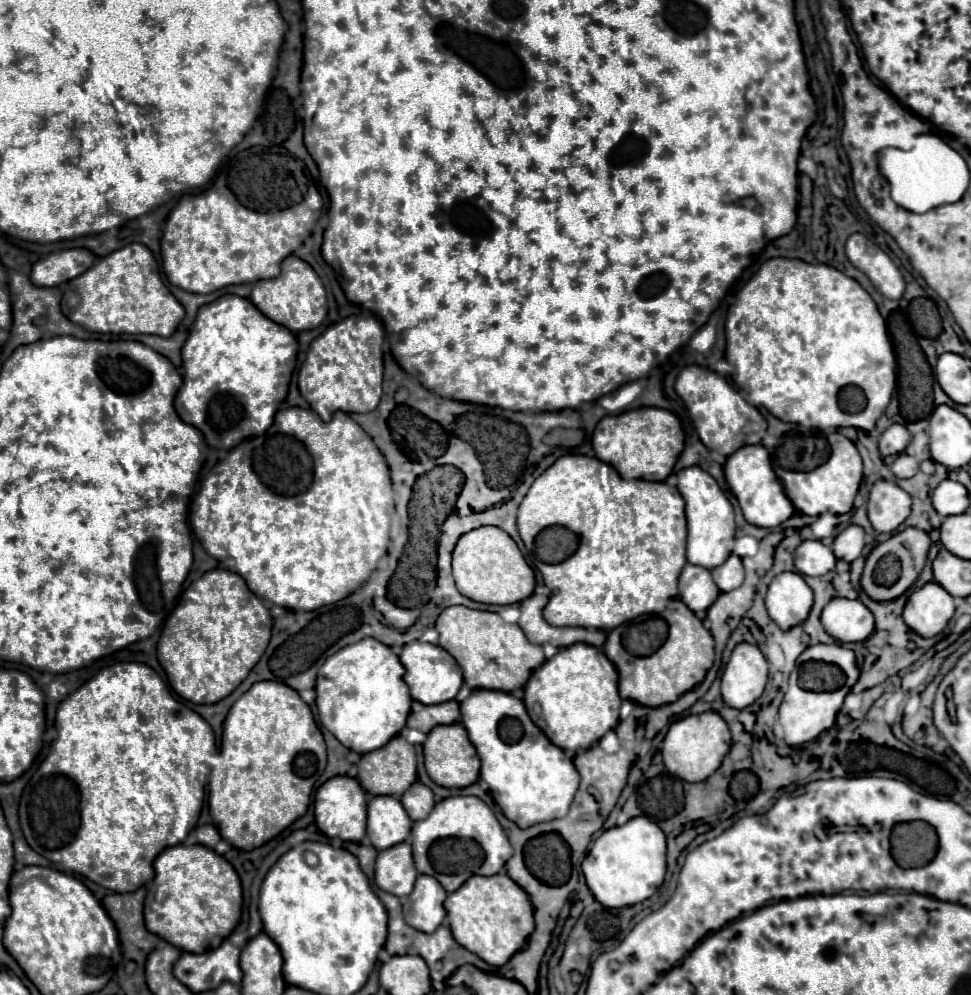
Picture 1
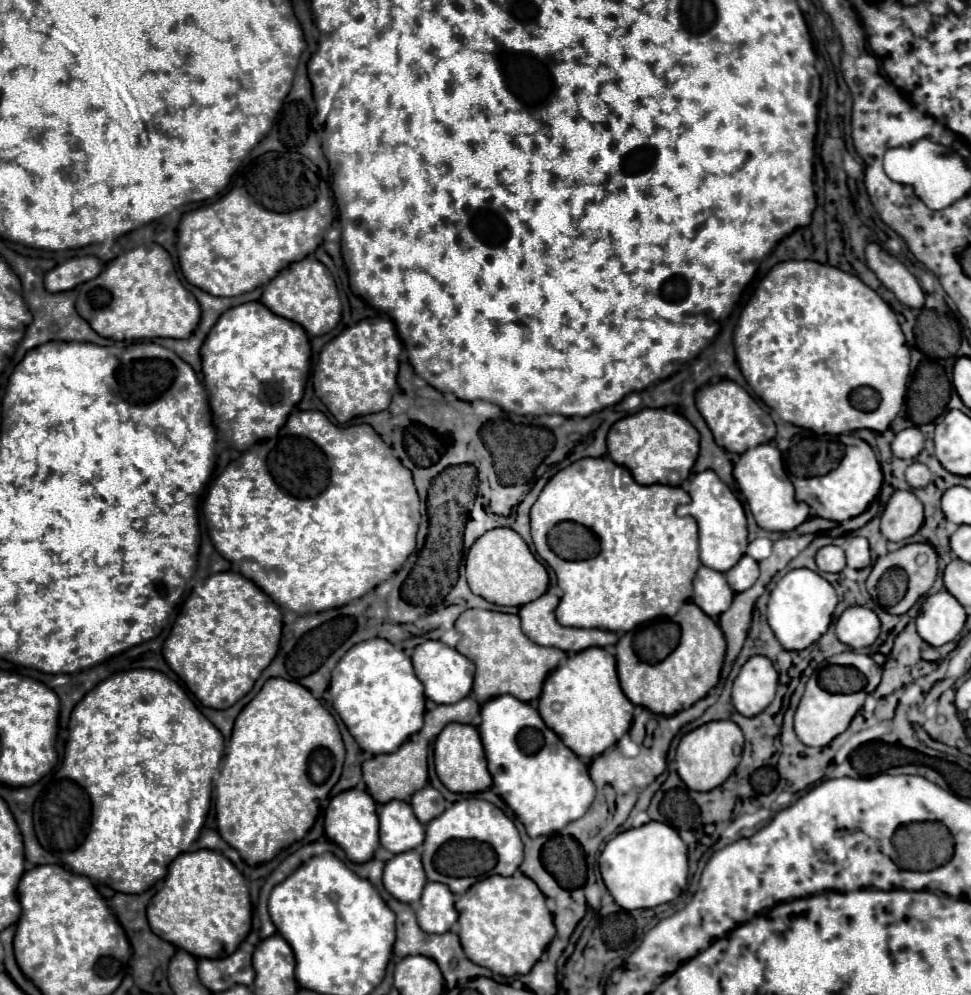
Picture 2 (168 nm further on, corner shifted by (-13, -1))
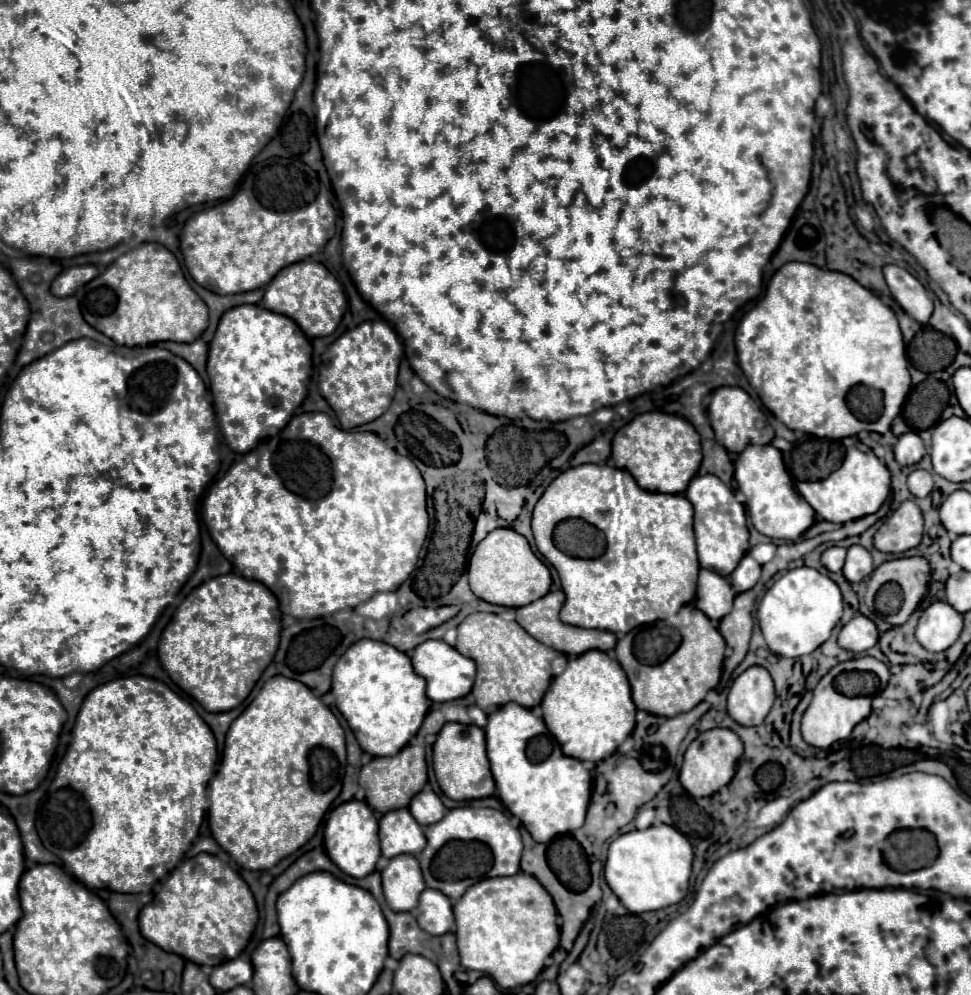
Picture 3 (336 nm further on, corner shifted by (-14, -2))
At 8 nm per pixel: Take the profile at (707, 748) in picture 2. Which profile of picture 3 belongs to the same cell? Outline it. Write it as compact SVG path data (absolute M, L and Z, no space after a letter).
M723 727L705 731L705 733L697 735L691 741L691 745L687 747L687 751L683 755L683 767L679 771L679 781L689 791L689 795L709 797L733 779L741 757L743 757L743 743L737 737L737 733L733 733L731 729L723 729Z

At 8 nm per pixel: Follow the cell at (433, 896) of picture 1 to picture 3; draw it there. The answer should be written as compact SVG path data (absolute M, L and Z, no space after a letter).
M425 889L417 907L417 923L429 935L449 933L455 925L449 897L439 889Z

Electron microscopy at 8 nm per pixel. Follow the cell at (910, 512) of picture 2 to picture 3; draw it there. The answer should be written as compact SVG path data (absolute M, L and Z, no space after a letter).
M903 501L899 509L879 527L873 543L885 553L903 553L917 547L923 537L923 515L913 501Z

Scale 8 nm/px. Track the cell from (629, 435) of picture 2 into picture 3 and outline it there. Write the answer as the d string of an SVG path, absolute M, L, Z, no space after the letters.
M649 411L623 425L613 437L613 461L627 469L645 491L683 493L699 469L701 441L697 431L681 417Z

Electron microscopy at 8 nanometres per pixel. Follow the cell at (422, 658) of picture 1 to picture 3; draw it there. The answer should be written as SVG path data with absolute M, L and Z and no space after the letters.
M427 640L413 649L413 669L427 681L427 697L435 703L445 703L469 695L475 681L475 661L463 657L457 649L449 647L443 640Z

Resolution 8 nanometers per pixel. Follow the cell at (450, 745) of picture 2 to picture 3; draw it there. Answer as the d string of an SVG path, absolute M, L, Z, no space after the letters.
M447 723L433 745L433 771L441 791L455 801L469 801L489 797L495 791L495 781L485 755L485 733L477 725Z

